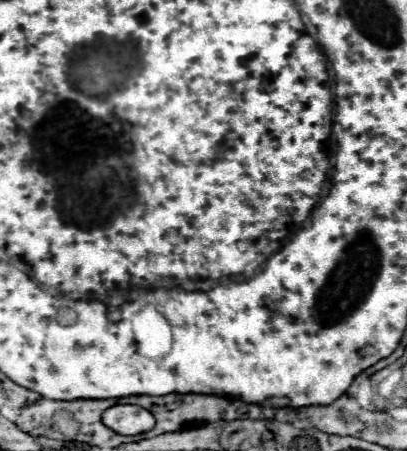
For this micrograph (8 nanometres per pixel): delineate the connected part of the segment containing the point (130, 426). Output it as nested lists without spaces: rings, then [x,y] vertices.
[[[115,405],[103,413],[103,423],[121,435],[139,435],[155,425],[155,417],[139,405]]]

